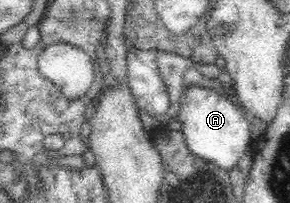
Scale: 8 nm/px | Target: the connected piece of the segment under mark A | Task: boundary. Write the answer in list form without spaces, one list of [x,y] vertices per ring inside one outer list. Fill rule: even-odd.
[[[185,83],[177,119],[182,123],[182,134],[191,153],[200,159],[207,159],[217,168],[232,171],[237,167],[247,147],[253,142],[250,136],[251,119],[242,110],[239,105],[233,105],[227,96],[201,85]]]

